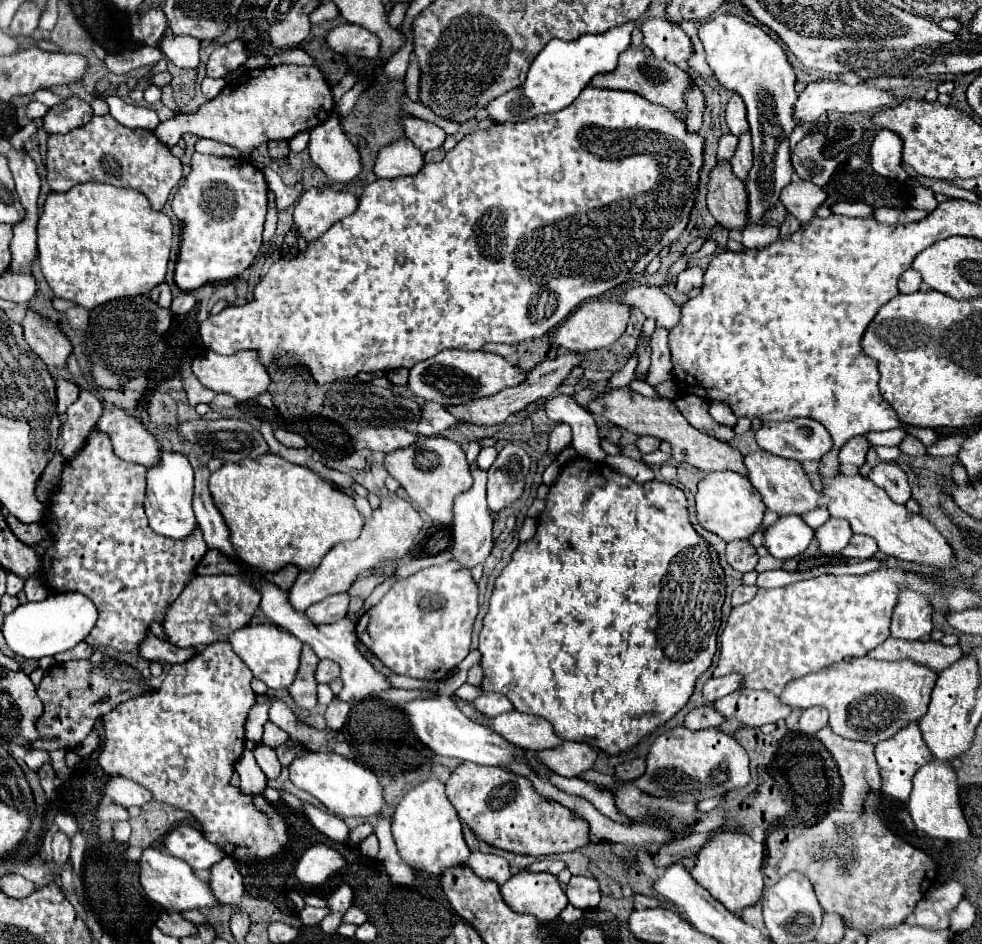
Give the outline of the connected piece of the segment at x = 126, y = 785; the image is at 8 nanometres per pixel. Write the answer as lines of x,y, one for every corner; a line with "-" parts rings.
113,776
105,786
105,794
115,804
121,804
125,808
143,806
153,800
153,794
149,790
145,790
143,786
139,786
137,782
133,782
131,778
125,778
125,776

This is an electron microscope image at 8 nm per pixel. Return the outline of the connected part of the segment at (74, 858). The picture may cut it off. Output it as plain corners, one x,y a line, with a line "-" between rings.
77,832
77,834
73,836
73,840
71,840
71,858
69,858
71,866
73,866
77,872
81,870
83,852
85,852
85,838
83,838
81,832

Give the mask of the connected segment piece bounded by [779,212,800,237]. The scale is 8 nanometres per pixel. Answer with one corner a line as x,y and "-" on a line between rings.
788,212
785,222
779,229
779,235
781,237
789,236
793,234
793,232
796,232
799,228
800,224
798,220
791,213

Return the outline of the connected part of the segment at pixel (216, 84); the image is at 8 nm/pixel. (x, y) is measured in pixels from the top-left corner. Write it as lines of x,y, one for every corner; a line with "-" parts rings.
204,78
200,85
200,89
208,100
212,100
222,92
223,88
225,88
226,85
227,82
223,78

